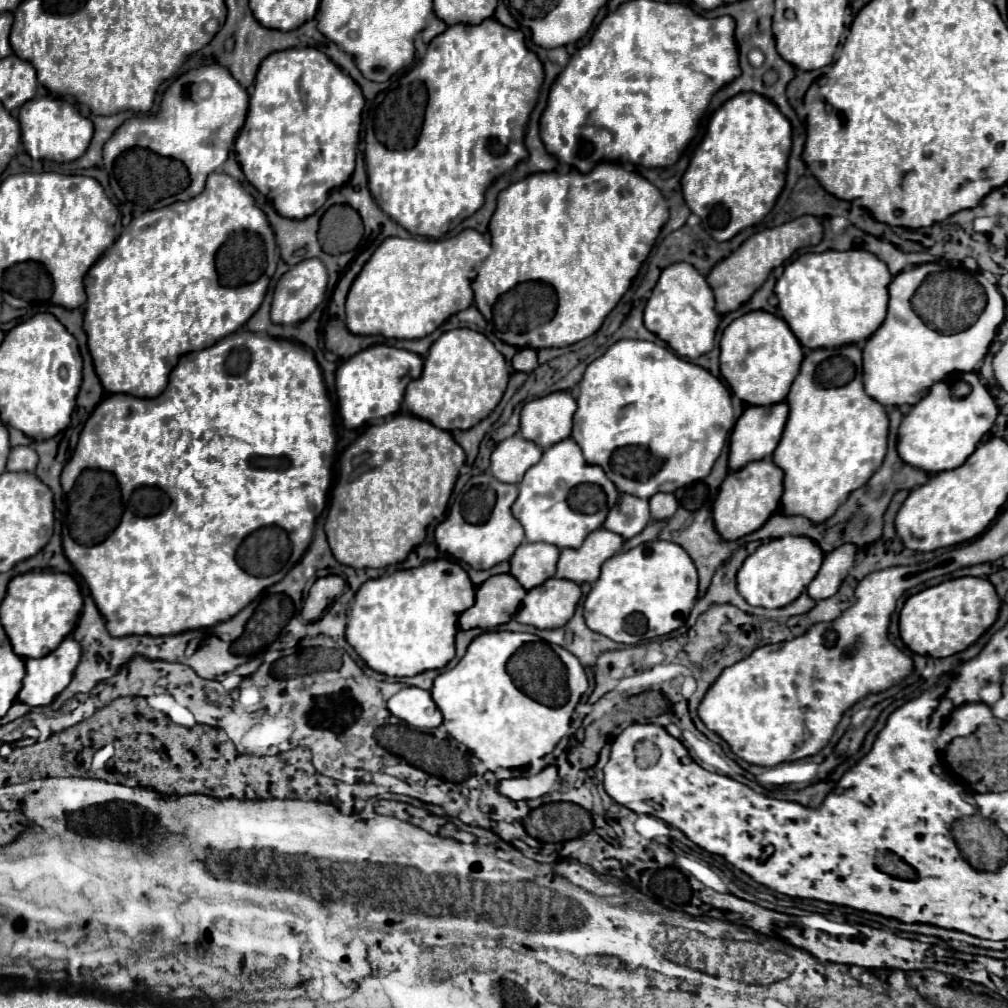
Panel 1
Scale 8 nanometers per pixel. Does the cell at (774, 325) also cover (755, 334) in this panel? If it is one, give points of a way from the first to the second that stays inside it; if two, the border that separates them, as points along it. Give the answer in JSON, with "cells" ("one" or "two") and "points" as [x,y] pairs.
{"cells":"one","points":[[759,334]]}

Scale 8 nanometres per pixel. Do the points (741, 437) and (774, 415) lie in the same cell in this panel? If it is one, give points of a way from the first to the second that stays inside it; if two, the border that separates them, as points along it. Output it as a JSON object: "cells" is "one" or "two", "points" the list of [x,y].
{"cells":"one","points":[[761,432]]}

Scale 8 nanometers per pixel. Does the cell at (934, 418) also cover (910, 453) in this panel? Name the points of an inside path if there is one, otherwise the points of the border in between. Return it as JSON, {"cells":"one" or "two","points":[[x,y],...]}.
{"cells":"one","points":[[912,436],[906,448]]}

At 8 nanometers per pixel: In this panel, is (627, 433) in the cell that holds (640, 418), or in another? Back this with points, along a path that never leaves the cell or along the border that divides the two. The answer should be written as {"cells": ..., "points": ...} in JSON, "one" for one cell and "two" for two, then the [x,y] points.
{"cells":"one","points":[[638,431]]}

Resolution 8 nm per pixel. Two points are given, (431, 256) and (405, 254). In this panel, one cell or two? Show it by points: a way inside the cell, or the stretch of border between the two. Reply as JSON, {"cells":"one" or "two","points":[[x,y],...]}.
{"cells":"one","points":[[416,260]]}

